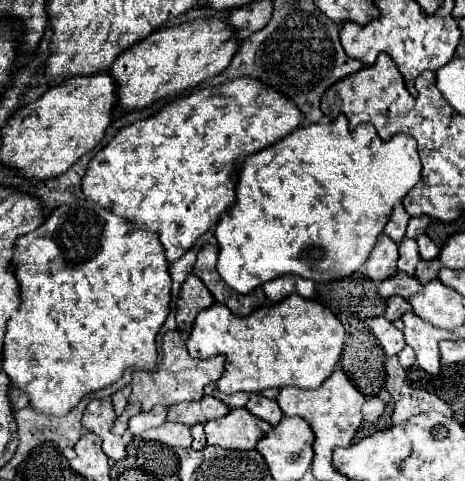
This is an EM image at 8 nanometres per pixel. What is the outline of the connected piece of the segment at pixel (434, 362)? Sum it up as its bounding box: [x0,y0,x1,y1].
[403,311,449,373]

